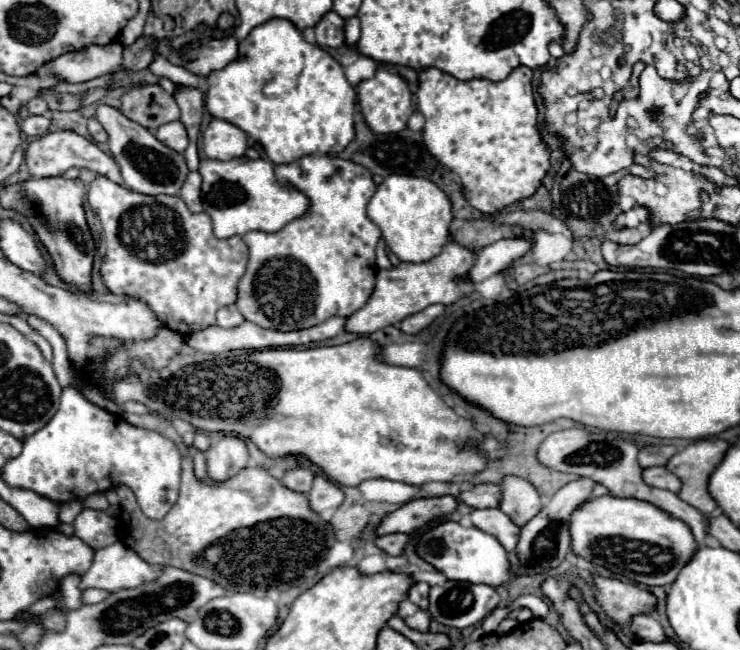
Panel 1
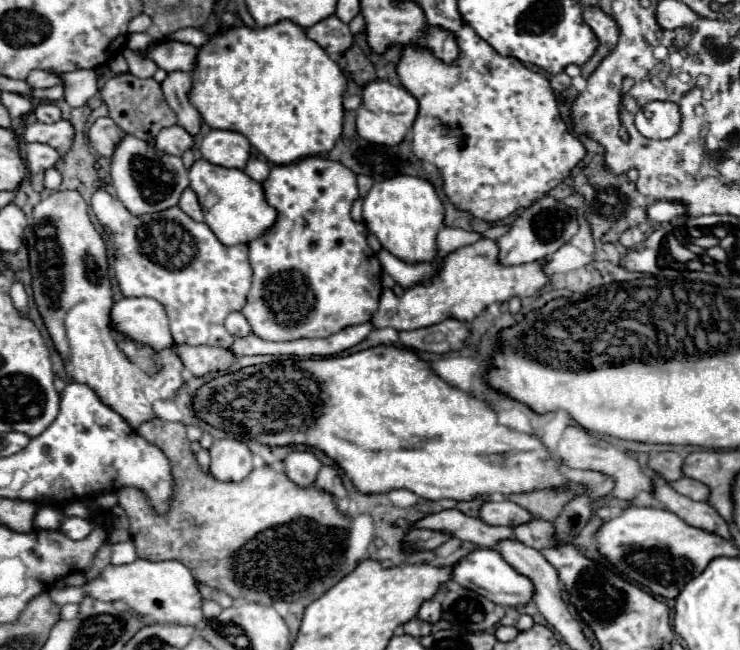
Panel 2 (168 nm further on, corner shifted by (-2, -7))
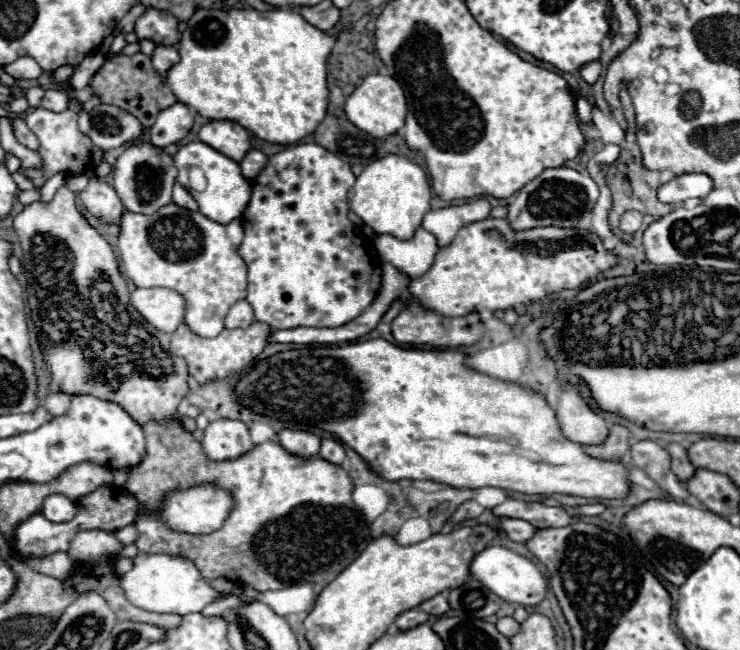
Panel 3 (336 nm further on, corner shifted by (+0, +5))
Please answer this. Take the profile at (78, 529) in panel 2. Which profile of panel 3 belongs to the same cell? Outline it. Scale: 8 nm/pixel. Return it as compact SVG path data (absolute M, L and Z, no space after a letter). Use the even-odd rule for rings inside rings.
M50 494L50 496L44 498L42 514L50 522L68 522L76 514L76 504L70 498L62 496L62 494Z

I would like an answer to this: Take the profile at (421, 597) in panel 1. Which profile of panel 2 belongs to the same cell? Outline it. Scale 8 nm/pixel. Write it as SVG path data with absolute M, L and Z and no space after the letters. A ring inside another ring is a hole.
M426 600L422 606L420 606L420 612L418 612L418 618L420 620L426 620L426 622L438 622L440 620L440 614L442 614L442 608L436 600Z

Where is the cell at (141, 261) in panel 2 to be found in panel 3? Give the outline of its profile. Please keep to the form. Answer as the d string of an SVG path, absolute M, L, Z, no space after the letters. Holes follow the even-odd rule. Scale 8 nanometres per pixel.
M168 204L152 216L124 212L118 250L126 274L138 288L164 286L180 292L188 304L184 322L200 336L218 336L224 330L224 318L232 304L246 298L248 268L238 256L242 240L240 220L220 224L200 212Z

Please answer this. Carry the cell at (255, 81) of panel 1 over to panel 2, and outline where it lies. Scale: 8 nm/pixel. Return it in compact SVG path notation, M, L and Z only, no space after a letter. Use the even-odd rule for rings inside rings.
M290 20L266 28L236 26L226 34L214 34L208 44L200 46L192 80L190 100L200 110L204 122L210 128L244 134L272 164L292 164L306 156L328 154L338 142L338 136L342 136L346 76L340 66Z

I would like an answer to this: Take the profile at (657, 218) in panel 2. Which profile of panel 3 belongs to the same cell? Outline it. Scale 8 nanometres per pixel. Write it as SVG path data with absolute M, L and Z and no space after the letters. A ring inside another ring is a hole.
M680 174L658 188L658 200L666 204L682 204L688 198L706 198L714 184L708 174Z

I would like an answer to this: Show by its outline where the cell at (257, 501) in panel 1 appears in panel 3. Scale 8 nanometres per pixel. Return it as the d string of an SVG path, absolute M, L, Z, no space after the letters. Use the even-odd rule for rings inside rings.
M178 416L172 418L170 422L148 422L142 428L146 434L146 456L138 466L130 468L130 478L124 488L150 510L148 514L142 514L134 524L140 532L136 546L144 554L184 556L196 564L196 568L206 580L224 576L236 584L246 584L258 592L266 592L304 582L314 584L332 582L348 564L352 564L352 560L356 560L360 544L366 538L370 538L370 524L366 524L362 512L356 508L352 500L354 492L352 478L338 464L328 464L328 460L320 460L320 456L312 458L292 456L278 442L272 440L256 444L252 452L246 452L236 460L214 462L208 460L208 456L204 456L200 442L196 442L192 434L184 430ZM204 482L226 488L234 496L234 510L220 530L202 536L184 534L166 528L152 514L166 498L166 494L170 494L172 490L184 490Z

